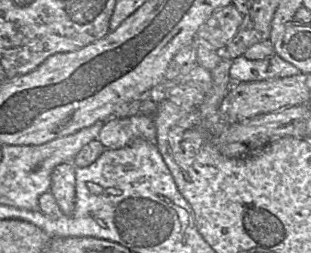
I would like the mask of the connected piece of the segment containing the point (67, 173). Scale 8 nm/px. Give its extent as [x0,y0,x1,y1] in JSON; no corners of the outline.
[50,162,75,216]

